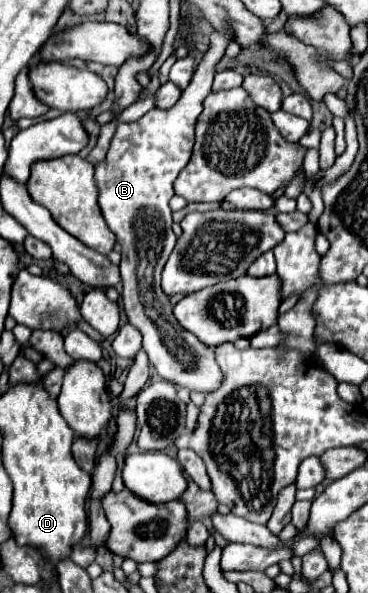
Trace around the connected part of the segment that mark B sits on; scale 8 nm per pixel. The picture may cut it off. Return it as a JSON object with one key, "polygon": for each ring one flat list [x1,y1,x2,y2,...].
{"polygon":[[213,32,211,34,211,46,209,52,203,56,203,62,197,66,195,76,191,80,191,84,183,90,183,96,179,98,179,102,167,110,159,110,153,108,149,110,143,118,129,122,129,124,119,124,115,130,115,136,111,138,111,146,109,152,105,156,105,160,95,164,95,182,99,188,99,206,103,212,103,218,107,220,109,228,115,232,117,242,123,246,121,252,121,278,123,278,123,304,125,304,125,312,129,322,143,334,143,350,149,356,149,362,153,364,153,368,157,370,157,374,179,386,179,388,187,388,189,392,201,392,201,394,209,394,213,390,217,390,223,382,223,372,217,366,215,360,215,352,213,348,201,344,191,332,185,332,175,316,173,316,173,306,169,304,167,294,161,288,161,272,163,266,169,258,169,254,175,248,175,234,171,230,171,208,169,208,169,200,175,194,173,192,173,182,179,176,179,172,187,166,189,158,191,158,191,150,193,150,193,132,195,132,195,120,203,110,203,98,209,94,211,84,213,84,213,76,215,76,215,64,223,58,225,54,225,46,231,42,233,38,225,32]]}

